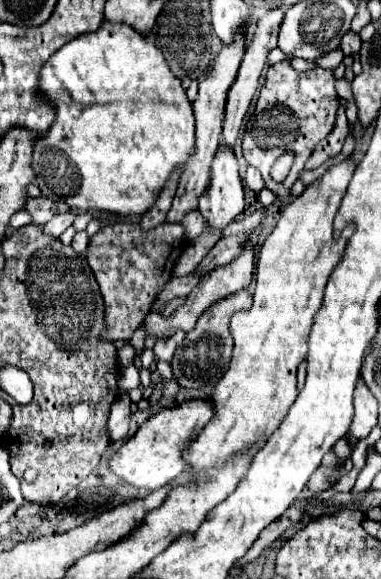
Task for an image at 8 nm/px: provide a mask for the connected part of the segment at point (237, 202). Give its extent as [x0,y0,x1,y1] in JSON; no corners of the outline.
[199,145,243,231]

